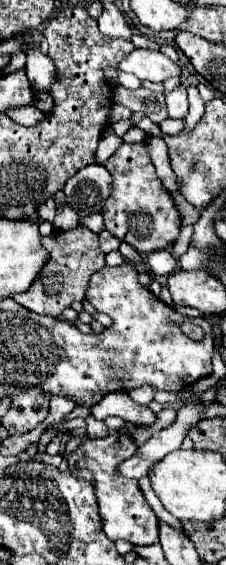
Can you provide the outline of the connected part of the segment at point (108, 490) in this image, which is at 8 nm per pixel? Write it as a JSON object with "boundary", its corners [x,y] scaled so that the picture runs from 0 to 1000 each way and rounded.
{"boundary":[[[491,765],[473,775],[447,775],[447,796],[429,796],[438,804],[420,804],[420,779],[385,779],[367,782],[332,800],[314,800],[296,807],[305,828],[314,832],[394,832],[403,839],[420,839],[420,871],[429,871],[429,885],[447,920],[456,920],[456,938],[473,945],[473,952],[491,956],[562,956],[588,966],[668,966],[695,963],[695,913],[668,903],[668,896],[650,892],[650,885],[633,881],[606,850],[571,850],[518,839],[518,825],[580,811],[606,796],[597,782],[562,772],[544,775],[562,779],[562,793],[535,793],[527,786],[527,768]]]}

